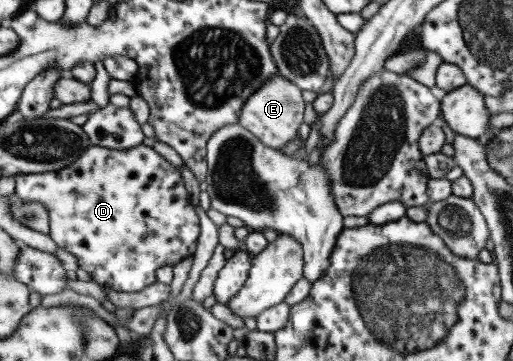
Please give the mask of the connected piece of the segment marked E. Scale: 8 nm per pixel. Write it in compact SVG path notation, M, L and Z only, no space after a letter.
M277 73L245 100L237 124L254 134L265 146L275 150L282 149L296 139L304 120L305 104L301 88Z

